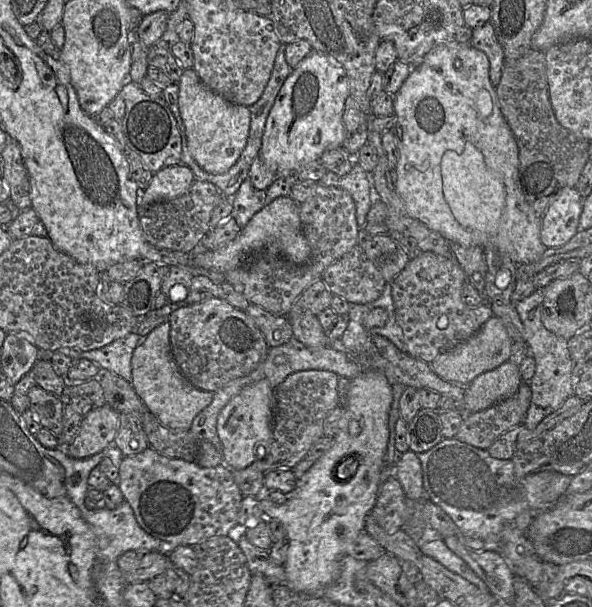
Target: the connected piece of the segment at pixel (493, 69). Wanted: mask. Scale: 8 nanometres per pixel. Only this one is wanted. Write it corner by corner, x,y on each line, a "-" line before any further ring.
490,21
479,28
473,29
470,44
487,55
490,62
490,81
496,88
502,78
505,57
504,50
497,40
493,25

